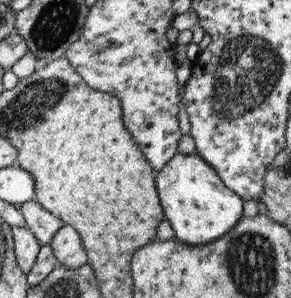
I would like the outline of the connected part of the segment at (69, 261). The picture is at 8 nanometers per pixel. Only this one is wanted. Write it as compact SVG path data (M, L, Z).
M63 224L49 241L57 264L64 267L76 268L88 263L86 251L82 247L82 239L74 227Z

